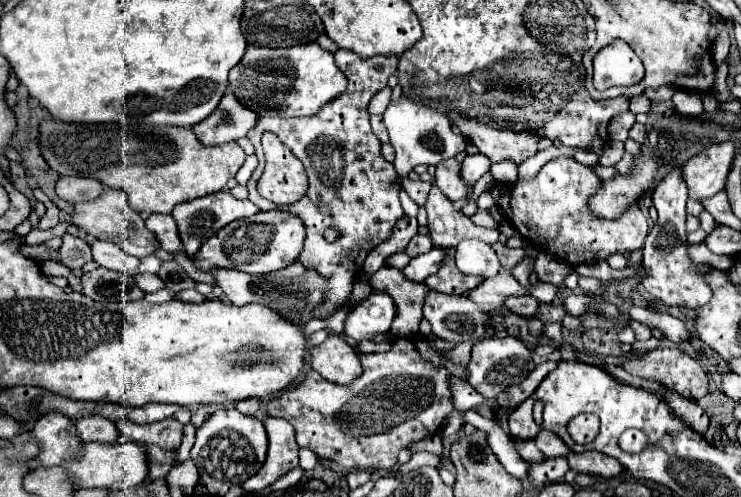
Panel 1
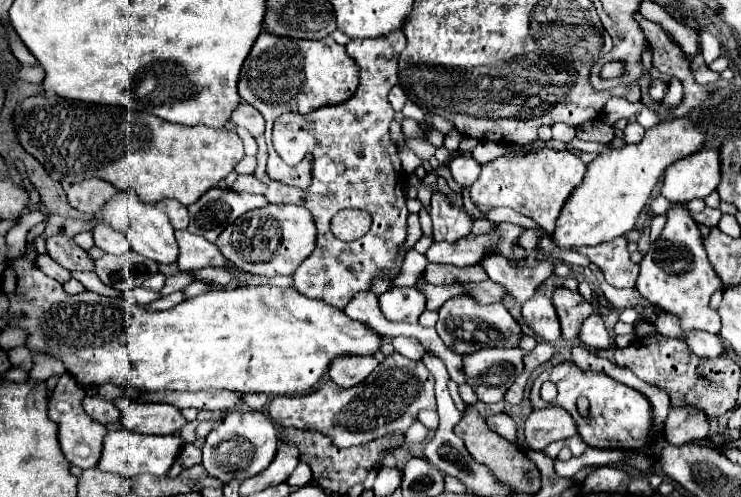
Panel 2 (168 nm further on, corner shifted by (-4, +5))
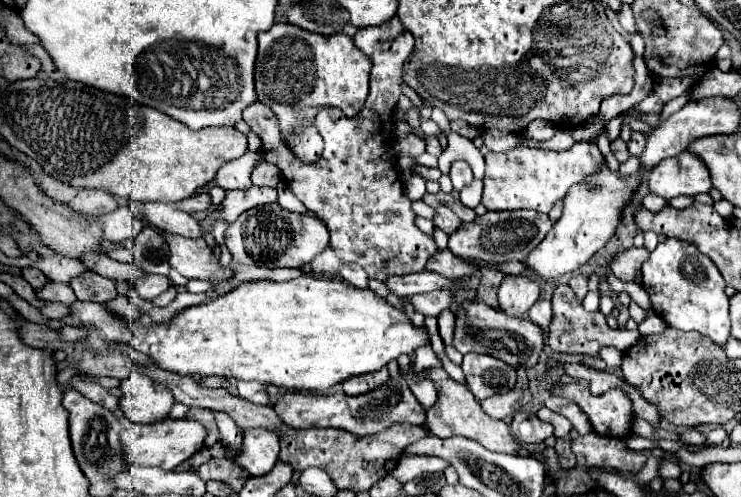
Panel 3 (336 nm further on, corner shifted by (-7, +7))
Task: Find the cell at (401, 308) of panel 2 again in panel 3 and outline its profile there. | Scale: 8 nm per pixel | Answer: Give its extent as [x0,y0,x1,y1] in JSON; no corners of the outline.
[410,289,454,315]

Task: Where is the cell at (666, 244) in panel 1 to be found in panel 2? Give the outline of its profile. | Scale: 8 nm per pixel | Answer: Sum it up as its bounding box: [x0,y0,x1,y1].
[635,203,723,333]

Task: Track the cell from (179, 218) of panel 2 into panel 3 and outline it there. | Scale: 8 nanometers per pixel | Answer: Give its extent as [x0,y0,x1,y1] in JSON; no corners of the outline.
[176,191,212,213]

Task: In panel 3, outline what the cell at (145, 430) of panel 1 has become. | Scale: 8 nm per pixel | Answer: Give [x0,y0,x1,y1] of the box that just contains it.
[119,371,174,423]

